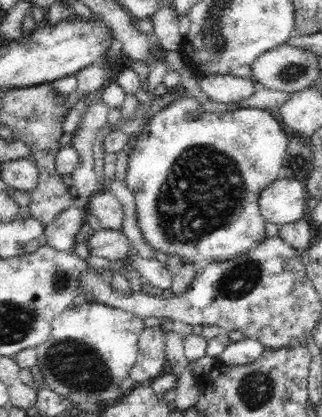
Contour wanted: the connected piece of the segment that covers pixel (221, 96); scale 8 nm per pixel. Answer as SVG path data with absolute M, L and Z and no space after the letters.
M200 75L198 85L211 101L217 103L236 103L251 97L257 91L257 82L249 77Z

